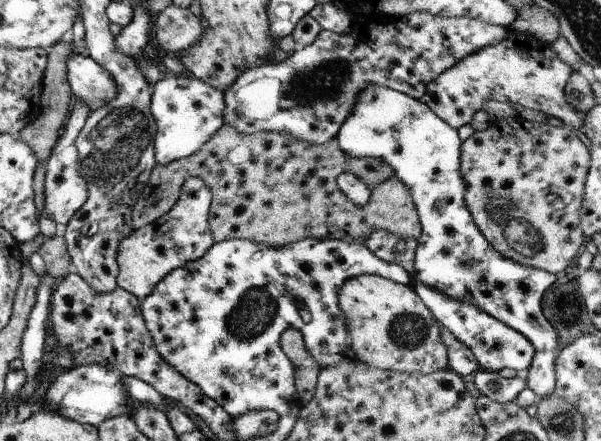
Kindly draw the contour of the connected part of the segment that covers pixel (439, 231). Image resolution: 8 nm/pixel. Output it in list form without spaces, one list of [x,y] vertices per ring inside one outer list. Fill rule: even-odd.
[[[369,84],[356,97],[356,104],[335,139],[349,158],[382,159],[409,188],[422,225],[414,259],[413,281],[428,285],[454,300],[470,303],[524,335],[535,348],[531,365],[524,374],[527,379],[526,387],[542,398],[558,392],[554,370],[558,335],[542,310],[544,293],[557,281],[557,276],[507,259],[485,239],[464,202],[466,187],[460,172],[462,142],[457,136],[457,130],[433,113],[425,102],[393,88]]]

